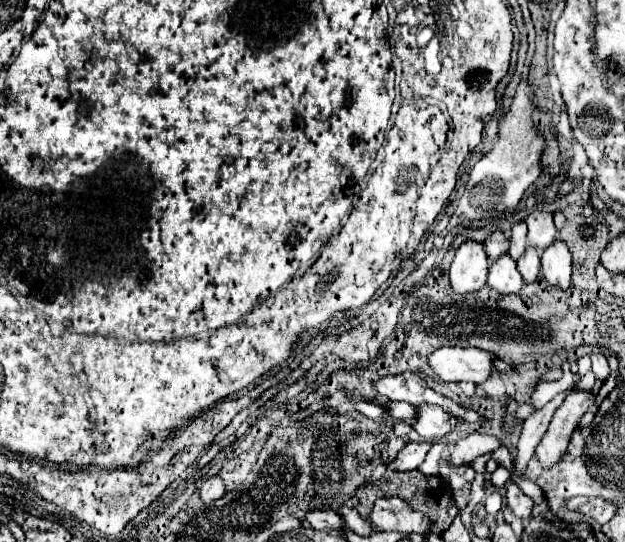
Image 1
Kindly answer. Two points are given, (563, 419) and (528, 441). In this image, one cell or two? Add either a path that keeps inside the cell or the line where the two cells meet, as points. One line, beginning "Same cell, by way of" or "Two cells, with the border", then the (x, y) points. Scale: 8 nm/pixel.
Two cells, with the border (534, 458), (535, 449), (541, 442), (543, 435), (547, 432), (555, 411), (561, 406), (567, 395), (572, 392)

